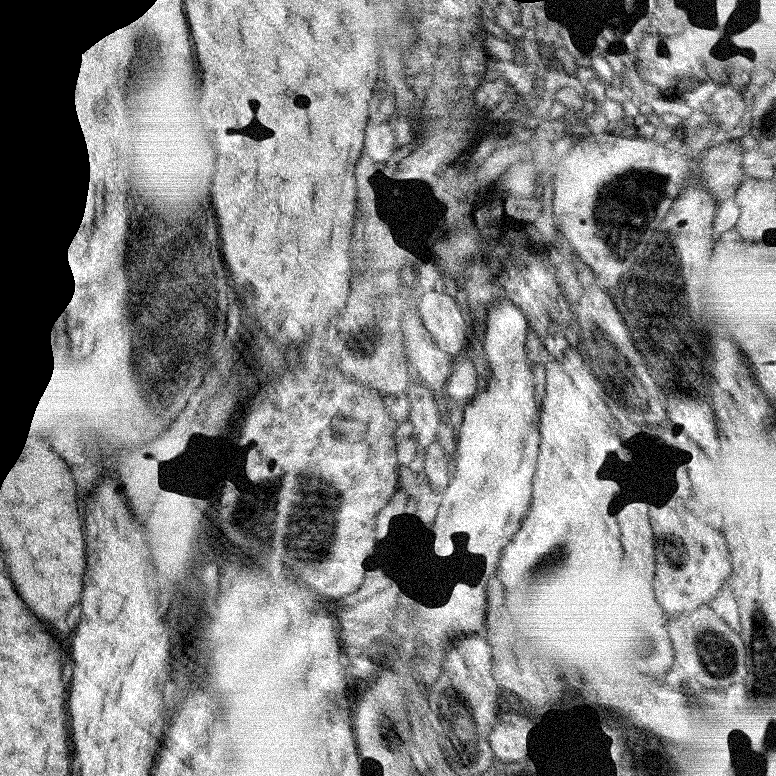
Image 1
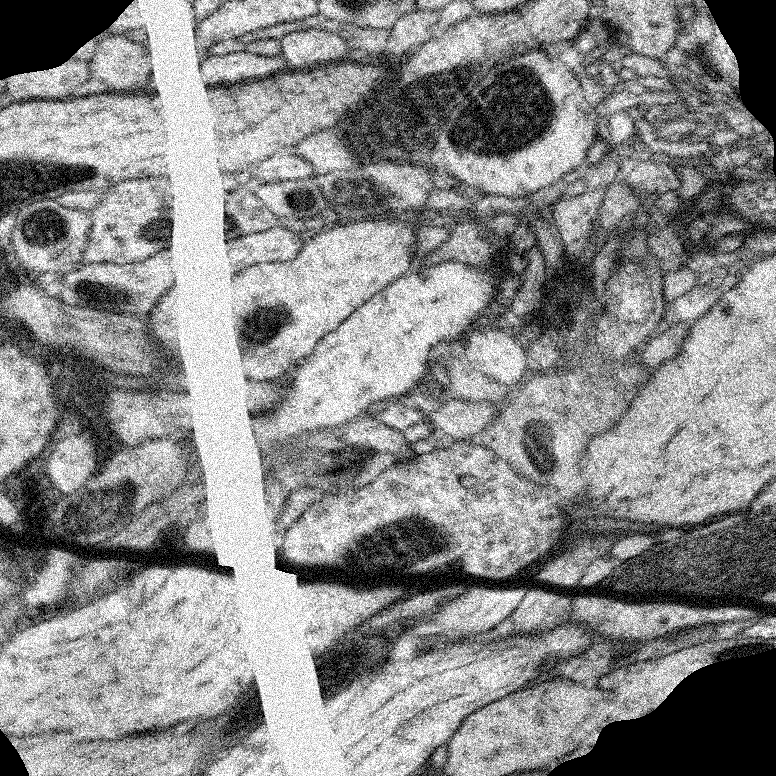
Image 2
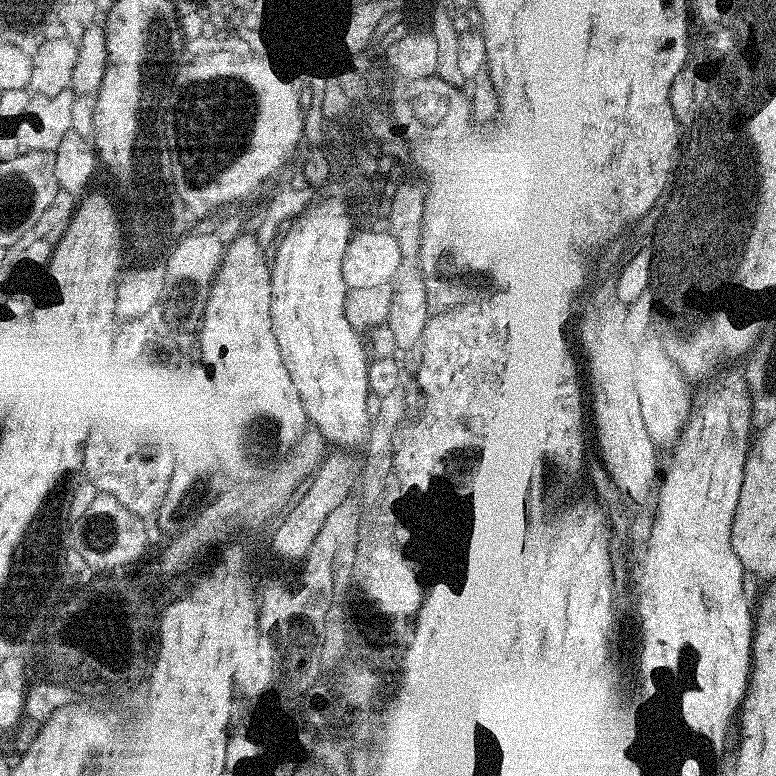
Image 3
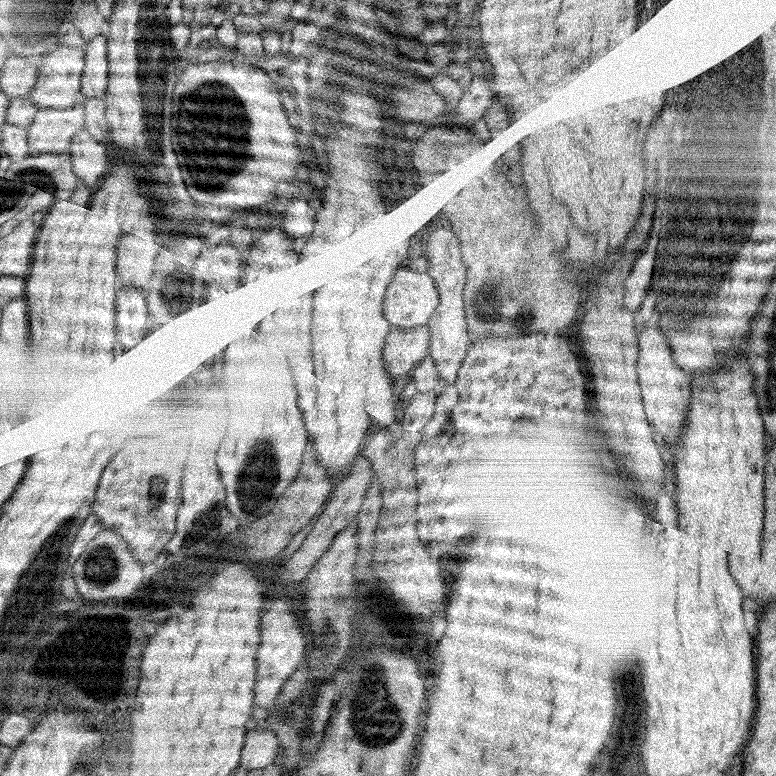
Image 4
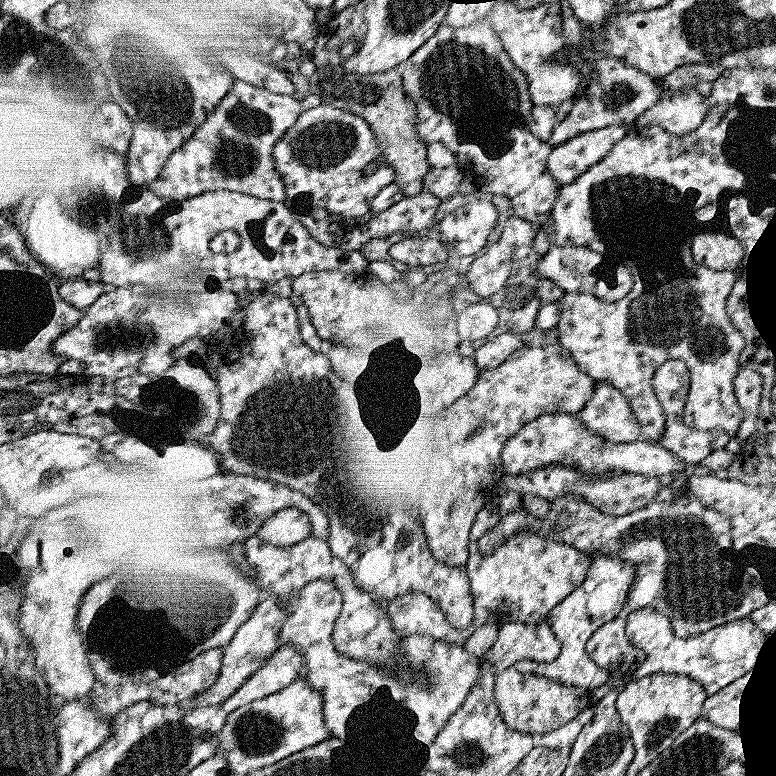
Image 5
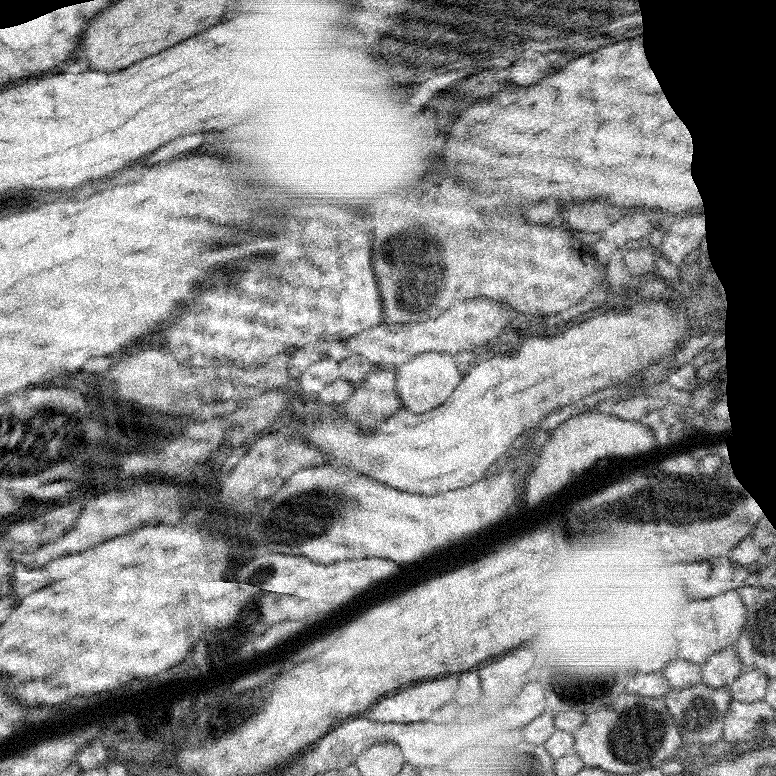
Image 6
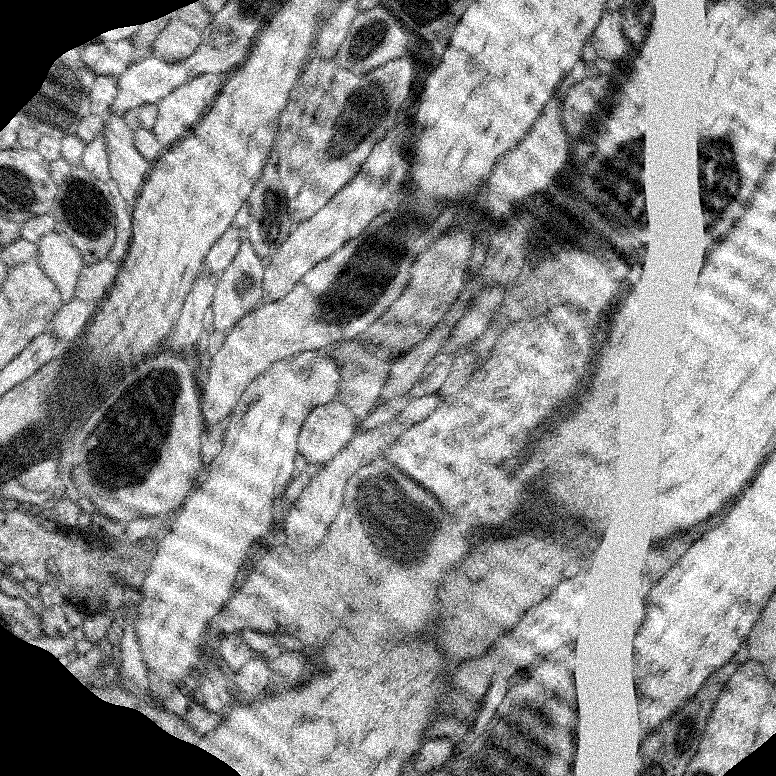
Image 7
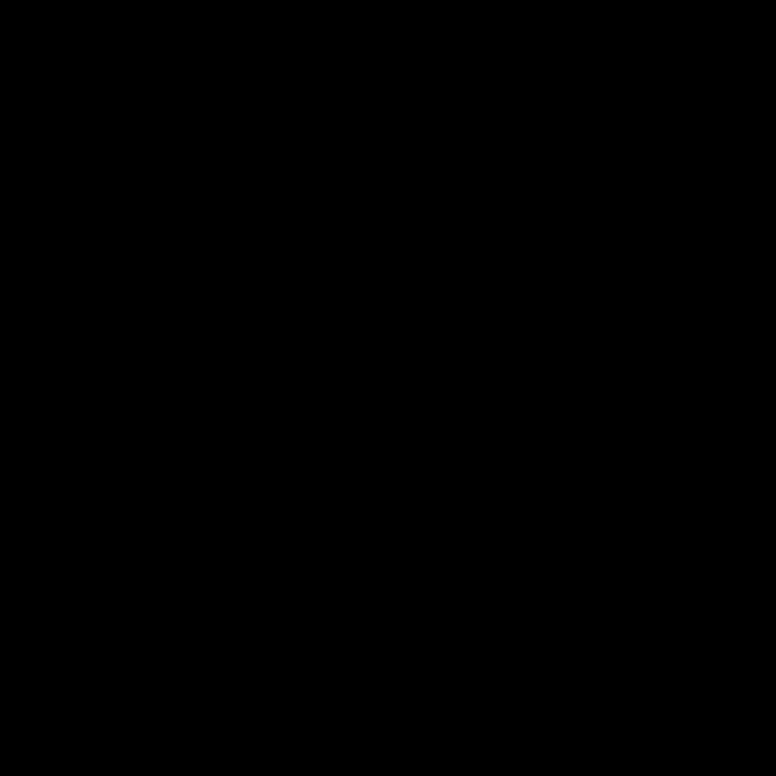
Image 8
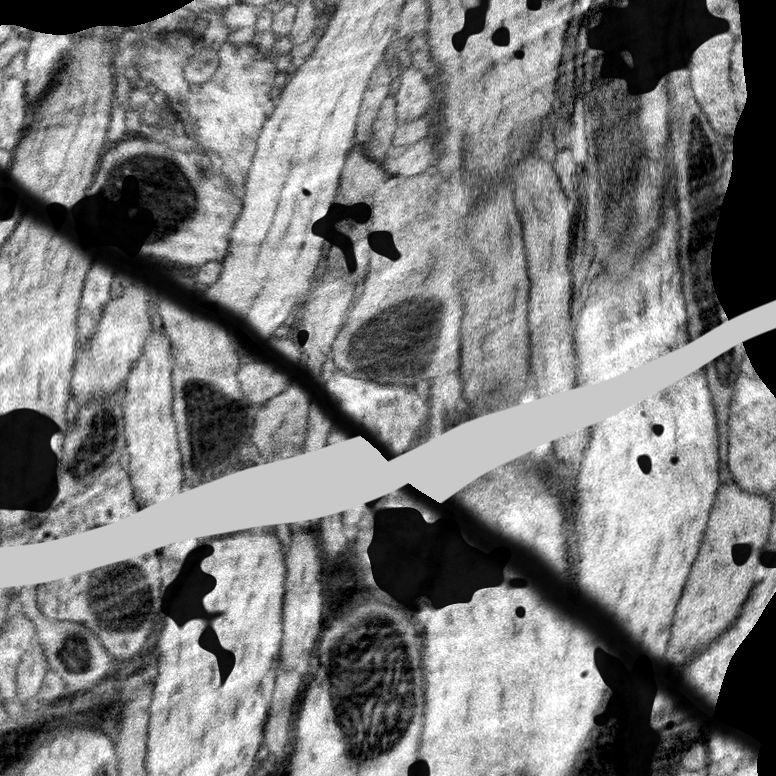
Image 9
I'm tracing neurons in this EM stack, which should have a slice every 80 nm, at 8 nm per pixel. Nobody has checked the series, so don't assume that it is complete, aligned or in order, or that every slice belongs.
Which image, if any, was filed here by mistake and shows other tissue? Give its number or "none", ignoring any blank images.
5

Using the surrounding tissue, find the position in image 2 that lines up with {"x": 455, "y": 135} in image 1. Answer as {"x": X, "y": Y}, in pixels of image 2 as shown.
{"x": 646, "y": 244}

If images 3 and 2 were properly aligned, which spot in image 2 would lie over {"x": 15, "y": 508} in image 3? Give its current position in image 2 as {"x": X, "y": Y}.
{"x": 38, "y": 142}

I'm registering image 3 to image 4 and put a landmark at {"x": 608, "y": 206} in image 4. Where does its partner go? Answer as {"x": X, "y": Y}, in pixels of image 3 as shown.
{"x": 632, "y": 162}

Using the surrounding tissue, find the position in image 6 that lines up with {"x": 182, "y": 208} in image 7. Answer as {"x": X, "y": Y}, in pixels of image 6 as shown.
{"x": 472, "y": 619}

